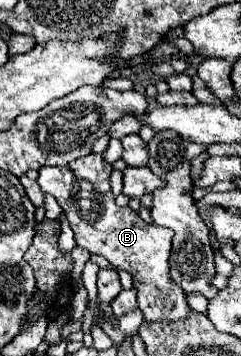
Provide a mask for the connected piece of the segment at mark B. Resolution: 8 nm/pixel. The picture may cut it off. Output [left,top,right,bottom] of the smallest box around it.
[37,152,193,322]

